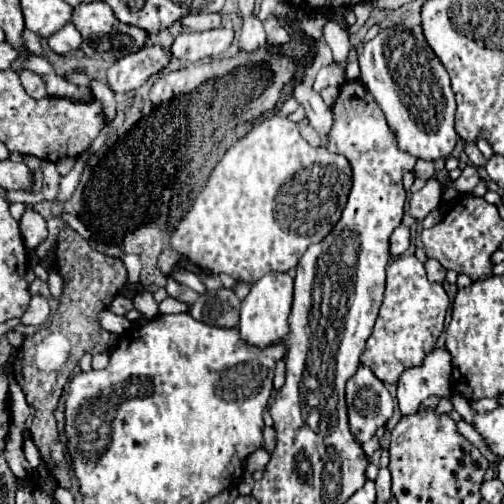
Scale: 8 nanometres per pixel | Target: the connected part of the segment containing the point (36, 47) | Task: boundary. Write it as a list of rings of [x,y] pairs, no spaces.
[[[24,30],[24,42],[26,42],[26,48],[28,48],[32,54],[36,54],[36,56],[44,56],[44,54],[42,54],[42,44],[40,44],[40,38],[38,38],[34,32]]]

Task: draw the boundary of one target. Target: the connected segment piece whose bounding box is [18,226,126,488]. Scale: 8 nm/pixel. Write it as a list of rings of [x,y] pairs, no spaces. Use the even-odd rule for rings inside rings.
[[[66,226],[58,236],[58,272],[64,278],[64,292],[60,298],[60,306],[52,316],[48,328],[38,330],[28,336],[22,348],[18,350],[22,362],[22,390],[26,394],[26,402],[34,408],[34,420],[30,426],[32,440],[40,450],[42,462],[48,468],[54,482],[62,488],[72,486],[70,478],[70,462],[66,458],[66,448],[58,440],[58,426],[54,410],[64,392],[64,384],[68,384],[72,370],[78,366],[78,360],[84,354],[110,354],[118,344],[118,336],[104,330],[98,324],[98,312],[106,310],[116,294],[126,284],[126,268],[118,258],[110,258],[106,254],[98,254],[78,232]]]

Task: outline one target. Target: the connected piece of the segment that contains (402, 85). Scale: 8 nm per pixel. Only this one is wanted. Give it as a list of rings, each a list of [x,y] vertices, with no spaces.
[[[396,26],[392,32],[382,30],[374,40],[364,44],[360,52],[360,72],[364,86],[384,110],[402,150],[422,160],[450,156],[458,140],[454,130],[456,100],[450,88],[450,76],[428,46],[420,28],[418,38],[404,26]]]

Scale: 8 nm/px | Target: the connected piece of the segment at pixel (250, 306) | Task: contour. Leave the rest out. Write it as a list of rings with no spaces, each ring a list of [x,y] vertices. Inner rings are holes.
[[[270,272],[262,276],[258,282],[254,282],[248,296],[242,300],[242,312],[238,324],[242,340],[258,348],[266,348],[274,342],[284,340],[290,330],[288,316],[292,308],[292,290],[294,290],[294,280],[282,272]]]

